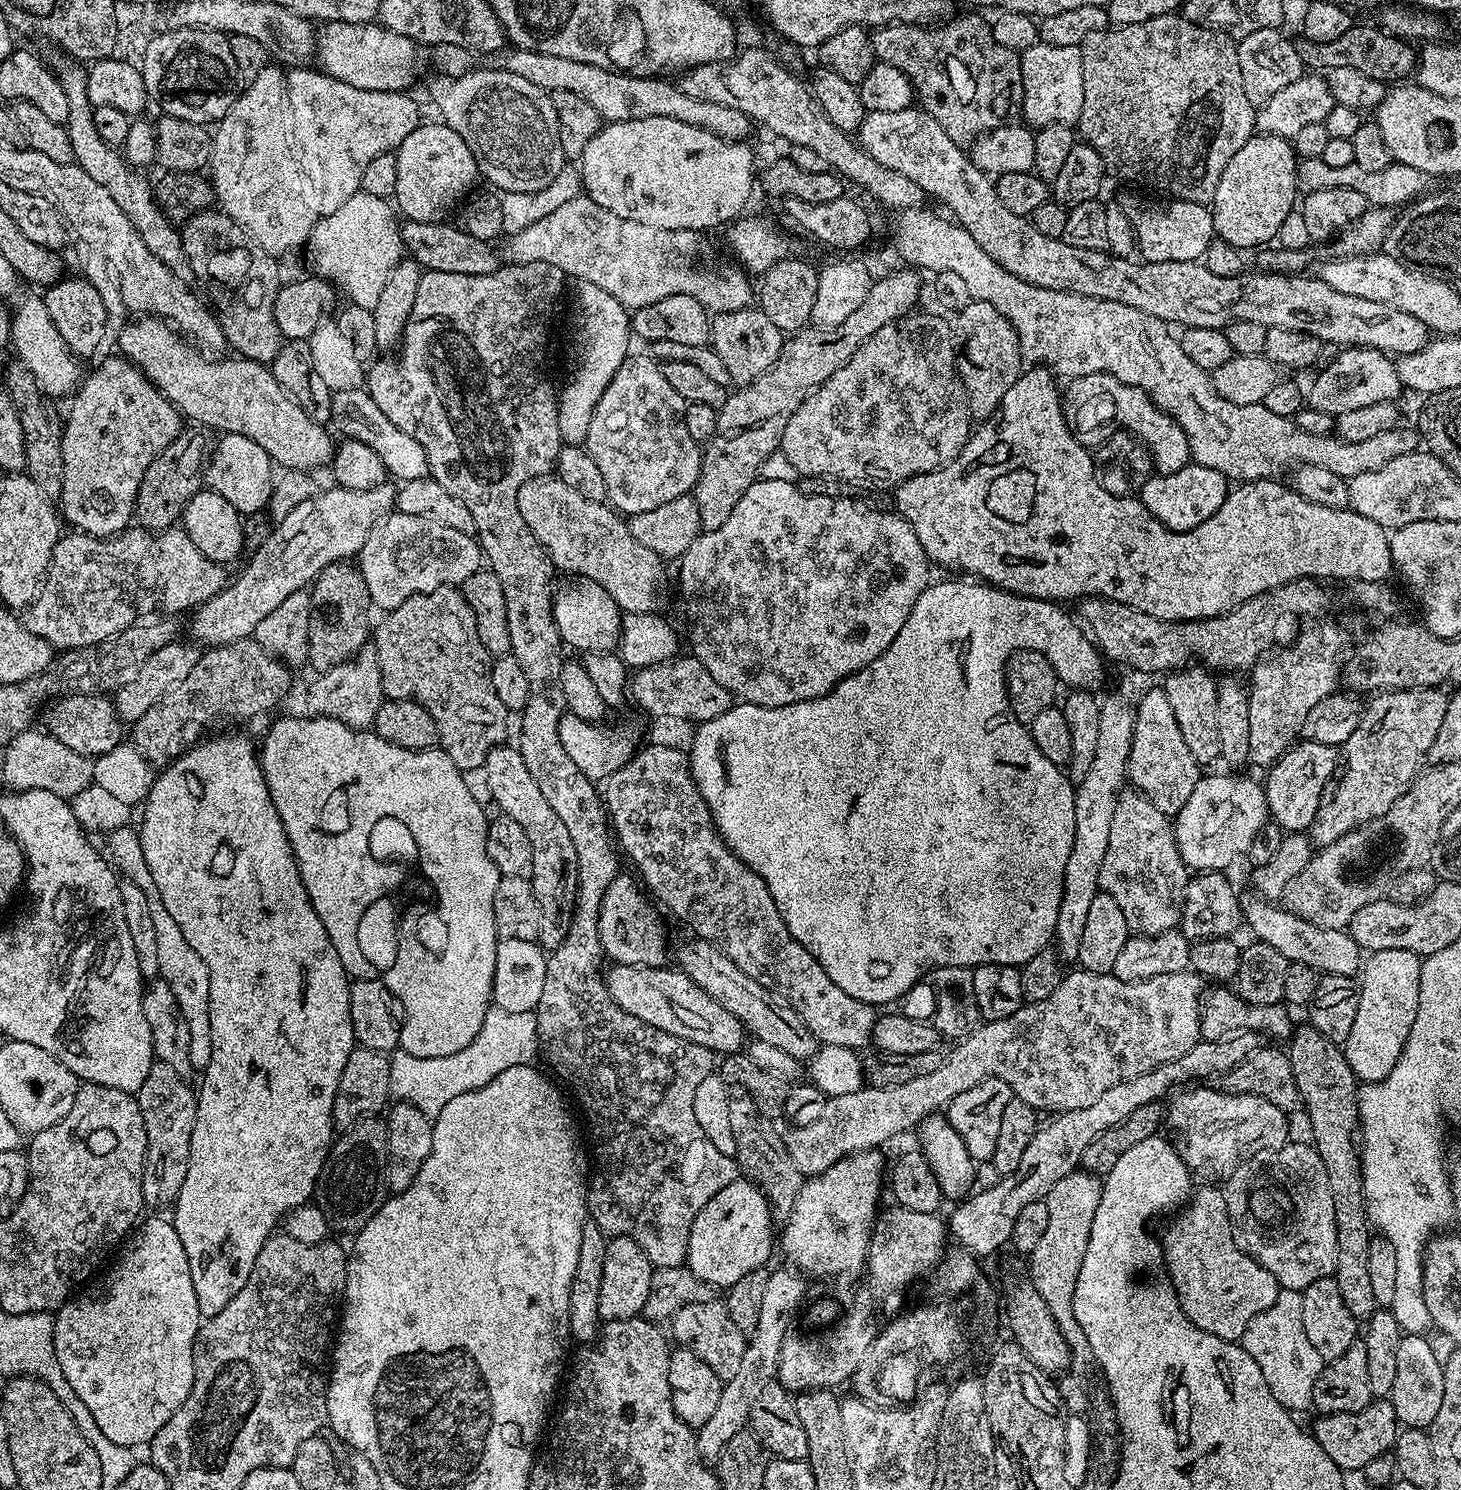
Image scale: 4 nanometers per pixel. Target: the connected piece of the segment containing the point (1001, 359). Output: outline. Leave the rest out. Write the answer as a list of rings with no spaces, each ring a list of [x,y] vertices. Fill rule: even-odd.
[[[971,300],[960,312],[954,316],[954,340],[958,345],[956,350],[956,372],[960,376],[962,386],[966,390],[966,402],[968,403],[968,414],[973,421],[983,422],[988,420],[998,410],[1006,390],[1014,386],[1014,382],[1022,371],[1022,361],[1020,359],[1020,347],[1018,346],[1018,334],[1014,326],[990,302],[981,300]]]

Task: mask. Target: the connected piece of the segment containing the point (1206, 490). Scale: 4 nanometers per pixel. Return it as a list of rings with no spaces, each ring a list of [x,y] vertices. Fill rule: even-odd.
[[[1189,462],[1174,474],[1154,474],[1145,484],[1139,485],[1138,498],[1170,530],[1185,532],[1202,526],[1222,506],[1230,491],[1230,481],[1218,470]]]

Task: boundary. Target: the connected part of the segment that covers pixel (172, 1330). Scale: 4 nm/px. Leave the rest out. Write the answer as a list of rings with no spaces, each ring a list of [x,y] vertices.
[[[152,1214],[149,1220],[141,1219],[135,1231],[123,1241],[116,1265],[105,1276],[97,1275],[75,1294],[69,1295],[68,1301],[54,1313],[54,1354],[58,1358],[58,1366],[62,1366],[62,1374],[66,1374],[66,1382],[70,1382],[74,1394],[82,1398],[86,1410],[90,1410],[94,1417],[94,1422],[98,1422],[98,1430],[102,1430],[102,1434],[106,1434],[110,1442],[118,1442],[118,1446],[131,1449],[135,1449],[136,1444],[147,1445],[152,1441],[154,1434],[158,1434],[158,1430],[162,1430],[162,1426],[166,1426],[166,1422],[170,1422],[172,1415],[180,1409],[182,1402],[186,1402],[190,1386],[194,1386],[194,1346],[202,1323],[198,1298],[194,1298],[194,1278],[190,1278],[190,1262],[182,1246],[182,1238],[178,1238],[178,1230],[171,1219],[163,1220],[160,1216],[163,1215]]]

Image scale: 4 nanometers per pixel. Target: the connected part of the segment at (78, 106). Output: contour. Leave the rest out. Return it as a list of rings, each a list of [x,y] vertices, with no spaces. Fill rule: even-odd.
[[[60,54],[57,57],[56,61],[51,61],[50,67],[56,73],[58,82],[62,84],[62,90],[66,92],[66,103],[70,106],[66,127],[70,134],[70,146],[74,146],[74,163],[82,170],[86,170],[86,174],[90,174],[90,178],[94,178],[94,182],[98,182],[98,186],[106,186],[110,198],[114,198],[114,202],[118,202],[119,208],[122,209],[122,214],[126,214],[126,218],[130,218],[134,230],[138,230],[138,234],[142,238],[142,242],[146,242],[150,254],[158,257],[178,279],[185,282],[191,281],[193,279],[192,267],[188,265],[188,259],[184,253],[180,228],[168,219],[168,215],[160,207],[153,185],[151,183],[148,185],[136,173],[139,171],[129,164],[117,149],[102,142],[98,130],[94,127],[93,107],[86,94],[88,68],[81,61],[74,60],[70,56]]]

